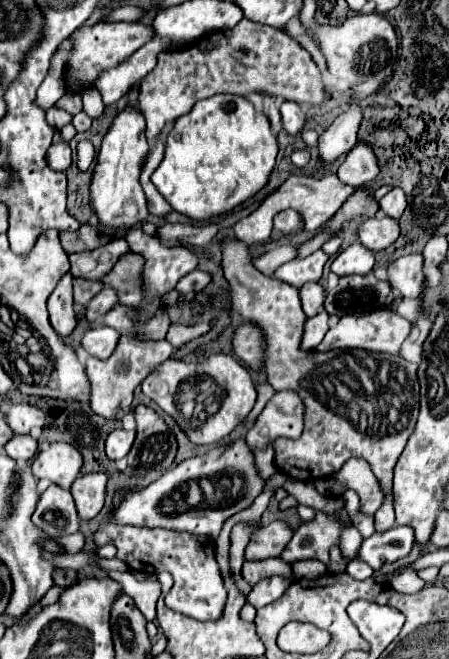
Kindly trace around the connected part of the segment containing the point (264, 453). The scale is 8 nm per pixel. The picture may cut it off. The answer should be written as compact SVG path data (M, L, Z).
M279 391L279 393L275 393L275 395L269 399L269 403L265 405L265 409L261 411L261 415L257 417L253 429L251 429L251 431L247 433L247 437L245 437L249 449L251 449L251 453L253 453L253 457L255 457L257 475L259 475L263 481L267 481L267 479L277 471L277 467L275 467L275 463L273 463L273 447L271 447L273 439L275 439L275 437L297 439L297 437L301 435L301 431L303 431L303 403L301 403L301 399L297 397L297 393L293 393L293 391Z

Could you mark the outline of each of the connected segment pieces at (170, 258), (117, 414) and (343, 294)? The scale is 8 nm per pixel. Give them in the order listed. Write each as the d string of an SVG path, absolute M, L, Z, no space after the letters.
M141 227L129 229L125 239L127 239L131 251L133 253L141 253L145 257L145 261L147 261L145 263L145 271L143 271L143 277L145 277L145 301L141 305L141 311L151 315L155 309L161 307L161 301L159 301L161 293L167 293L169 289L173 289L183 275L187 275L189 271L195 269L197 257L185 247L165 247L165 245L161 245L155 237L149 237L147 233L143 233Z
M121 335L117 349L105 361L89 357L85 363L87 377L91 381L91 409L105 419L123 419L131 411L131 399L135 387L169 355L173 347L169 341L139 341L129 335Z
M345 275L339 279L325 297L325 311L329 315L371 313L381 307L389 307L393 301L393 289L387 281L367 275Z

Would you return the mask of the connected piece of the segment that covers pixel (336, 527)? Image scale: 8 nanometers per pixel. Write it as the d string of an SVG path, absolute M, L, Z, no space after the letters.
M339 509L337 513L315 511L315 517L311 521L299 519L299 527L293 531L293 537L283 549L281 557L287 563L299 559L319 559L323 563L329 563L331 547L339 545L341 531L351 525L353 519L347 509Z

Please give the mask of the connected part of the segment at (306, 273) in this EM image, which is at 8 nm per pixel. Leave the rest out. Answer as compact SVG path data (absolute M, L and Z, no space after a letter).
M315 251L311 253L309 257L303 257L303 259L293 259L289 263L283 263L277 271L275 271L275 277L285 281L285 283L291 283L295 285L297 289L301 289L305 283L309 281L319 281L321 279L321 273L323 273L323 265L327 263L329 255L325 251Z

